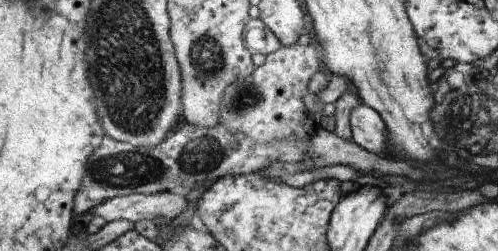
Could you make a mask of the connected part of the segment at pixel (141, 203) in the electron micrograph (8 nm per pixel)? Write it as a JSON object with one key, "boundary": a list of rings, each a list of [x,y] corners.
{"boundary":[[[171,192],[147,196],[144,194],[131,194],[118,196],[96,208],[96,215],[101,215],[105,220],[128,219],[133,222],[140,219],[158,218],[167,215],[176,218],[181,215],[190,203],[186,196],[179,196]]]}

